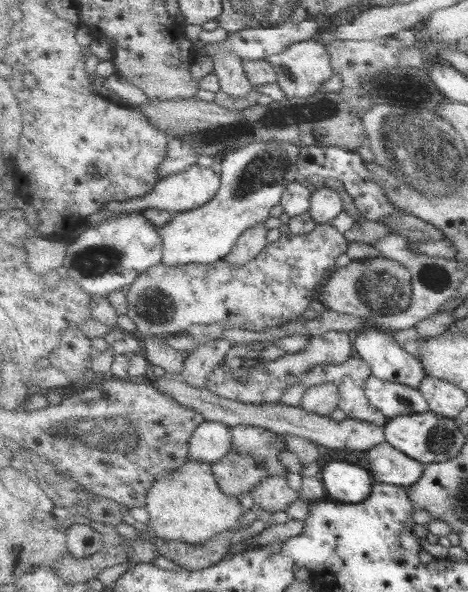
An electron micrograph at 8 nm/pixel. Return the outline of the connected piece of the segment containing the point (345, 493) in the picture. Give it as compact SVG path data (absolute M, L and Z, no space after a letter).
M335 460L324 464L322 477L332 499L351 504L367 501L376 483L374 474L365 462L354 464Z

